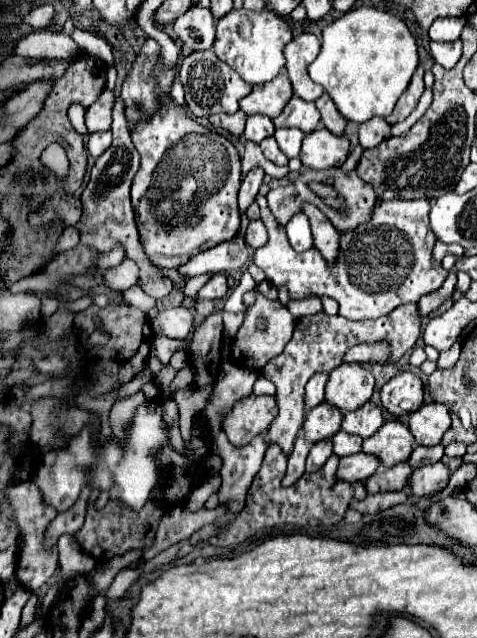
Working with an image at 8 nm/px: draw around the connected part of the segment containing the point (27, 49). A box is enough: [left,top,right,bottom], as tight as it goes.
[16,17,80,58]

